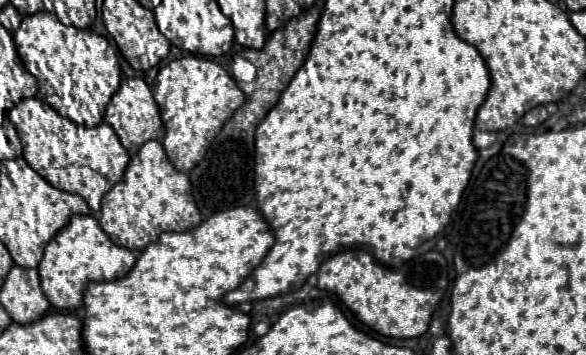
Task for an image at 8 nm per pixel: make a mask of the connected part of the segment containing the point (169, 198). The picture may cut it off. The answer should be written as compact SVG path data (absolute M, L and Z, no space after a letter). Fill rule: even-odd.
M148 141L132 157L122 181L118 181L104 197L100 209L100 227L112 243L134 253L156 243L164 231L188 231L200 225L202 217L192 197L192 185L186 173L174 169L168 161L162 143Z

